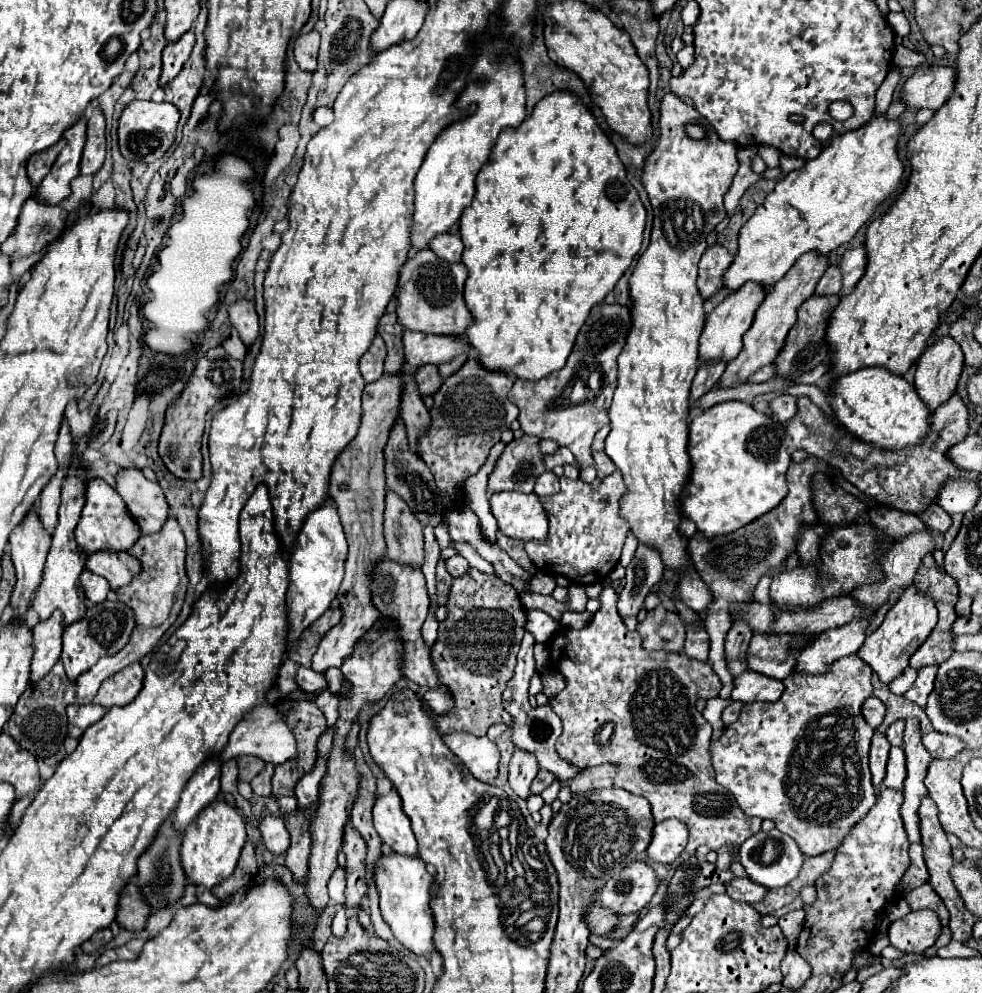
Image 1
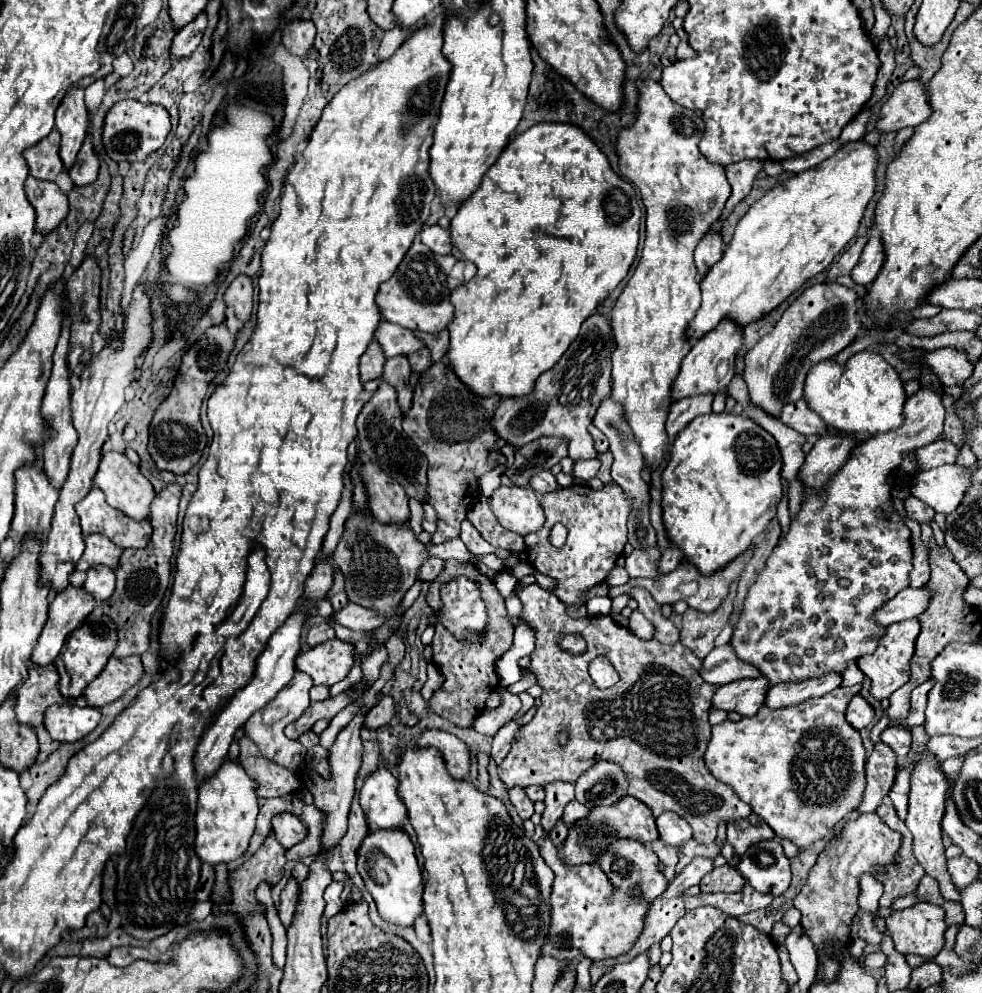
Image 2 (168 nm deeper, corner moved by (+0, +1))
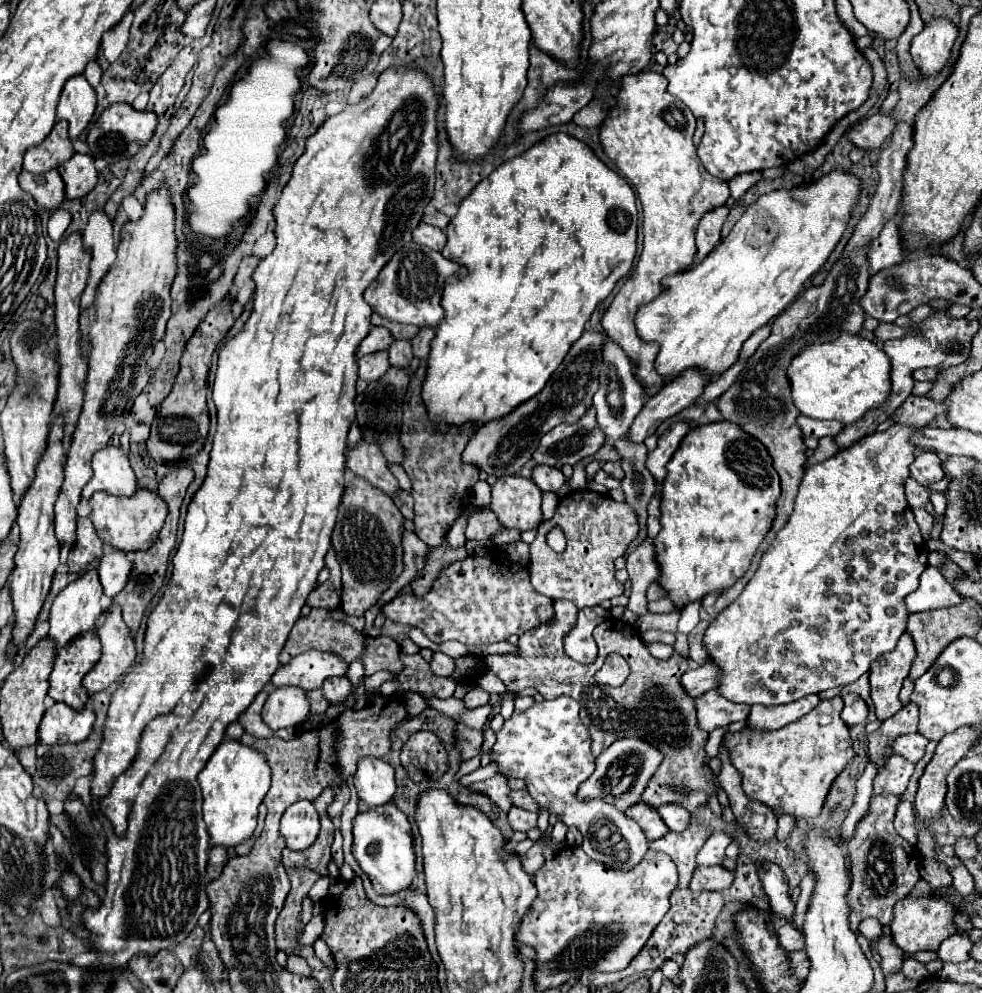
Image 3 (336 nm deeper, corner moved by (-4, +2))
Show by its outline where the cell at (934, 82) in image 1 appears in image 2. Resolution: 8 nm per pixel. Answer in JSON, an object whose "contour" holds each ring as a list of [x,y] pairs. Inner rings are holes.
{"contour":[[[910,80],[898,84],[892,96],[884,102],[874,128],[880,134],[898,132],[906,126],[918,126],[930,114],[932,110],[928,106],[926,90],[918,84],[918,80]]]}

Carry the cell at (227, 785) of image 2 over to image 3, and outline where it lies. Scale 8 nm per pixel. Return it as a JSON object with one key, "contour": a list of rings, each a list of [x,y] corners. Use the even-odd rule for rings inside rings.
{"contour":[[[224,739],[200,771],[198,781],[204,795],[204,823],[208,827],[210,845],[230,849],[248,841],[256,829],[258,805],[270,789],[270,767],[266,765],[264,755],[242,743]]]}

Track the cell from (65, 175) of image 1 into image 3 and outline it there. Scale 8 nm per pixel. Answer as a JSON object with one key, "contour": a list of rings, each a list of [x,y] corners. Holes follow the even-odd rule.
{"contour":[[[72,77],[72,81],[66,81],[62,93],[60,93],[60,103],[56,107],[58,119],[68,121],[70,125],[70,139],[76,141],[90,125],[92,115],[96,109],[96,93],[90,87],[90,83],[80,77]]]}

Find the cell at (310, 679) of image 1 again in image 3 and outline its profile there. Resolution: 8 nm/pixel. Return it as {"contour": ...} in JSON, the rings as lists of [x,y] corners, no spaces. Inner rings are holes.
{"contour":[[[280,687],[274,689],[264,707],[262,707],[262,721],[272,729],[278,731],[282,727],[300,725],[310,713],[310,699],[308,691],[302,687]]]}

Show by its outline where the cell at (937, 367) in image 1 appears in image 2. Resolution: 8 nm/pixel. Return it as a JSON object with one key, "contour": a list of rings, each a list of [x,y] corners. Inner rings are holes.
{"contour":[[[924,386],[906,400],[900,430],[872,434],[868,440],[858,444],[844,466],[820,490],[802,486],[804,500],[800,504],[800,512],[792,518],[788,532],[772,550],[764,570],[750,586],[740,618],[732,626],[732,650],[740,660],[756,666],[760,674],[770,680],[768,688],[776,686],[776,682],[802,682],[804,678],[816,678],[828,672],[842,674],[850,660],[858,660],[876,650],[886,628],[876,624],[872,616],[880,610],[880,606],[884,606],[884,602],[910,586],[908,574],[912,570],[910,528],[892,504],[892,474],[908,450],[916,452],[918,448],[938,440],[942,424],[942,396],[930,386]]]}

